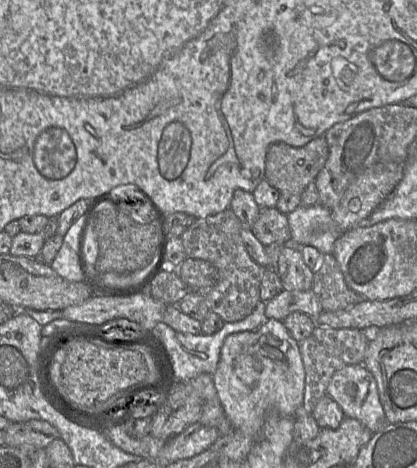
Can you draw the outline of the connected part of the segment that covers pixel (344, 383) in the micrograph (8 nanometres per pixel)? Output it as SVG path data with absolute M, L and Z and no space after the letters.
M363 364L336 371L327 387L327 395L338 404L344 418L358 420L373 434L387 425L375 379Z

